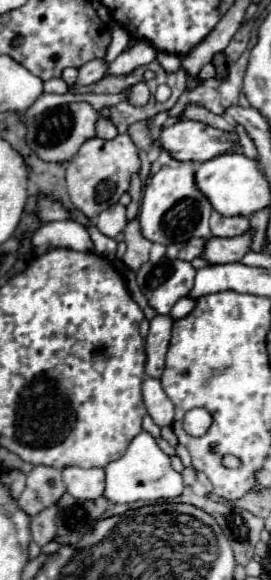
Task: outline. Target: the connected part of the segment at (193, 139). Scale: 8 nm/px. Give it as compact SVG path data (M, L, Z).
M177 121L159 133L159 143L179 161L209 161L217 155L229 153L235 137L229 131L209 127L199 121Z

